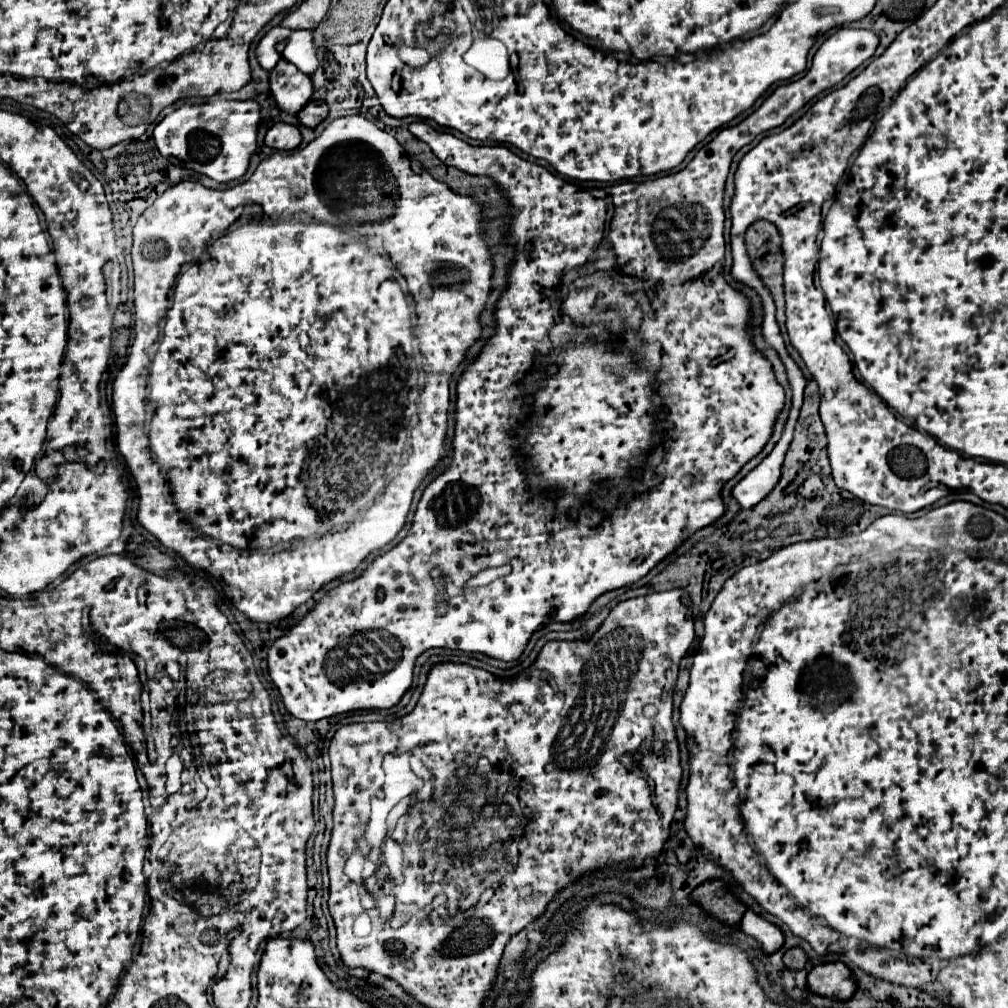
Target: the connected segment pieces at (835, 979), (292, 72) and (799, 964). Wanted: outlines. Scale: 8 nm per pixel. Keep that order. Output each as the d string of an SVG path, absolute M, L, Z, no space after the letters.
M826 963L816 965L808 973L808 989L822 997L848 1001L856 991L856 983L850 969L844 963L842 967L838 963Z
M280 61L270 71L270 93L284 113L298 113L312 97L310 75L300 73L292 63Z
M790 949L790 951L784 953L782 961L784 961L786 969L798 971L798 969L804 969L804 965L806 965L806 955L804 955L802 949Z

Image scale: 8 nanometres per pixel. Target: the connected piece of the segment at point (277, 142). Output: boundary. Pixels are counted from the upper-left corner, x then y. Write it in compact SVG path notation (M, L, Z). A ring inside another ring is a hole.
M276 123L274 127L268 129L264 143L272 149L282 149L282 151L290 151L296 149L302 141L302 135L298 131L298 127L288 125L288 123Z

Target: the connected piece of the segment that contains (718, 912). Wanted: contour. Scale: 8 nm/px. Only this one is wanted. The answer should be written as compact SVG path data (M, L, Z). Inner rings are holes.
M706 881L690 897L706 913L710 913L714 919L718 919L726 925L736 925L746 911L746 907L742 903L738 903L732 895L724 893L722 881Z

